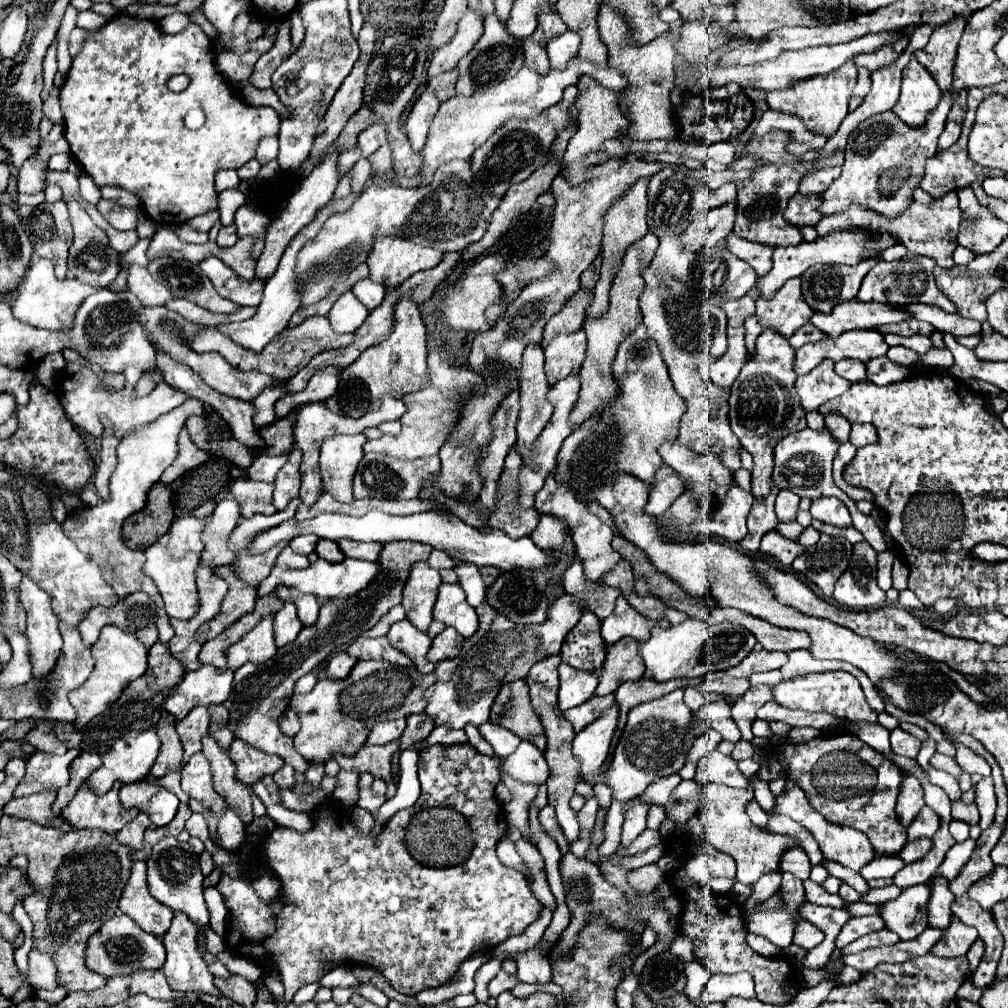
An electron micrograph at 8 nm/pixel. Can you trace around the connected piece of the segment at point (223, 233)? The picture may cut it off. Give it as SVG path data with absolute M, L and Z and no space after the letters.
M227 226L227 228L221 228L221 230L219 230L219 236L217 236L217 242L219 242L219 244L229 246L229 244L233 244L235 240L237 240L235 226Z

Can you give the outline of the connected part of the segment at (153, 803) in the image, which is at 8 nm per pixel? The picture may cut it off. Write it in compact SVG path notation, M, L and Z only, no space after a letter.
M147 780L123 784L119 790L119 800L127 810L135 806L137 810L149 814L155 826L167 826L177 814L179 806L179 798L175 794L163 786L149 784Z

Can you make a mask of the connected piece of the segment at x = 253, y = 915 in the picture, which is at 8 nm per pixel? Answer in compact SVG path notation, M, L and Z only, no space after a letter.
M471 744L449 748L431 746L419 752L419 782L421 796L413 810L453 808L467 818L473 848L465 862L447 868L429 868L409 854L405 832L417 812L397 812L379 836L365 836L351 824L349 812L343 806L331 806L331 802L327 802L311 812L315 816L315 826L309 832L277 826L263 842L257 862L267 870L271 868L281 880L283 894L279 900L271 904L261 902L251 880L245 876L223 876L217 884L231 916L231 932L237 932L237 943L241 943L237 947L239 955L259 962L275 962L279 966L285 986L285 1004L293 1000L301 986L319 982L325 968L333 962L345 966L367 964L379 970L399 994L415 996L425 988L445 984L471 954L493 950L509 936L521 934L539 918L543 906L531 894L525 876L517 870L505 868L495 854L497 842L507 834L507 822L501 812L503 808L495 798L495 786L501 782L499 756L483 756Z

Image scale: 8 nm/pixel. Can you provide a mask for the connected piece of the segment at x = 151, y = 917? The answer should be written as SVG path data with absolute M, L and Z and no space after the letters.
M135 860L133 864L131 878L119 900L119 910L131 916L145 932L163 936L169 930L173 910L151 896L147 886L147 868L141 860Z

